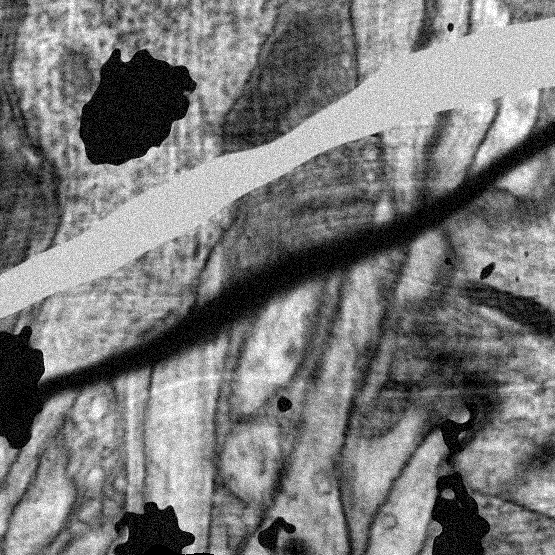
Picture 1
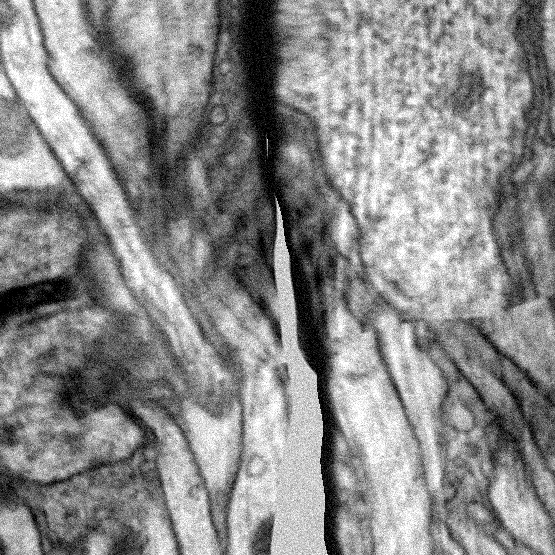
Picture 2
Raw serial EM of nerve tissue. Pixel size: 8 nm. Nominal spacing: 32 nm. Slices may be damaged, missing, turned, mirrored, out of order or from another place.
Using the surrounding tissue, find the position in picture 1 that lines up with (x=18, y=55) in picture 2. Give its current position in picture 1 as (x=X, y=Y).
(x=522, y=100)

